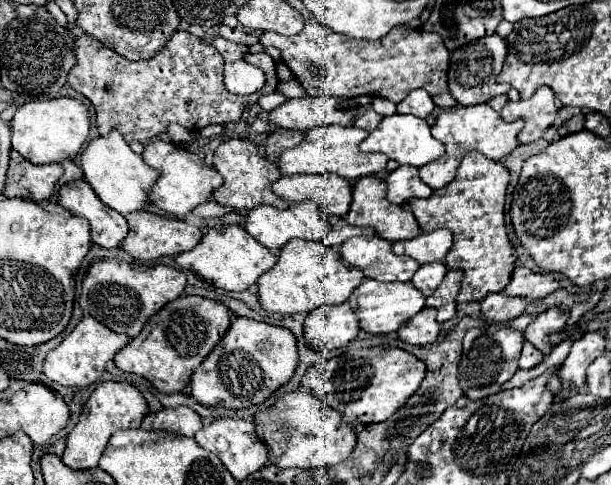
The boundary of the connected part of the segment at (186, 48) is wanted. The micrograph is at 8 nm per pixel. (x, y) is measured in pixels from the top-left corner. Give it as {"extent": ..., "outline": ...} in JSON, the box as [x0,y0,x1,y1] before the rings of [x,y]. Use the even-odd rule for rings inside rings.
{"extent":[67,31,279,143],"outline":[[[177,31],[149,61],[129,61],[89,35],[81,35],[73,43],[73,51],[77,65],[69,71],[67,83],[93,103],[99,135],[107,135],[111,129],[117,129],[127,143],[145,143],[165,133],[171,123],[189,131],[199,131],[213,123],[235,123],[249,105],[257,105],[259,97],[273,93],[279,83],[275,61],[267,53],[247,53],[245,61],[259,67],[267,81],[263,89],[253,95],[241,97],[229,93],[223,83],[223,57],[219,51],[187,31]]]}

